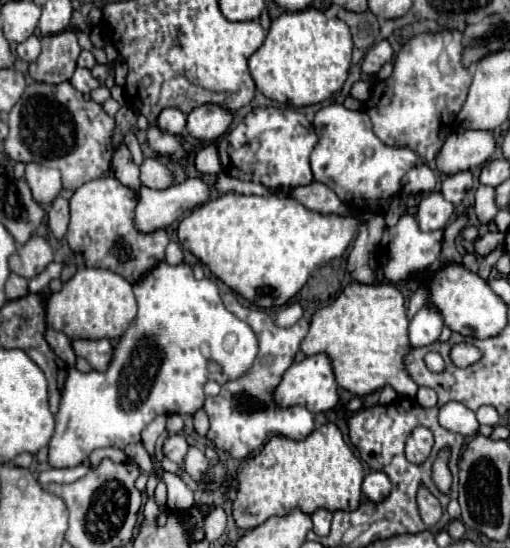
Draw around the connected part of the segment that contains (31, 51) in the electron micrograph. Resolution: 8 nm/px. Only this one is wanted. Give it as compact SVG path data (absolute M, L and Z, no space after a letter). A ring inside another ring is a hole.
M29 36L29 40L25 40L25 42L21 42L17 46L17 56L21 60L25 60L25 62L37 60L39 52L41 52L41 46L39 46L39 38L37 36Z

